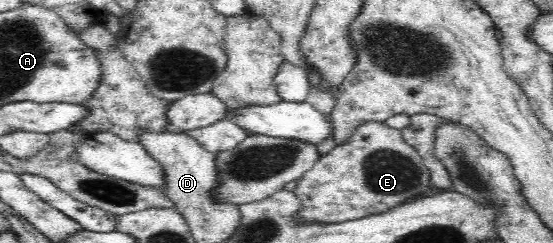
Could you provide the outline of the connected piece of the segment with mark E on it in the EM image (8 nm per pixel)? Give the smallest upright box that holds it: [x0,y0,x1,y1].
[294,121,434,225]

